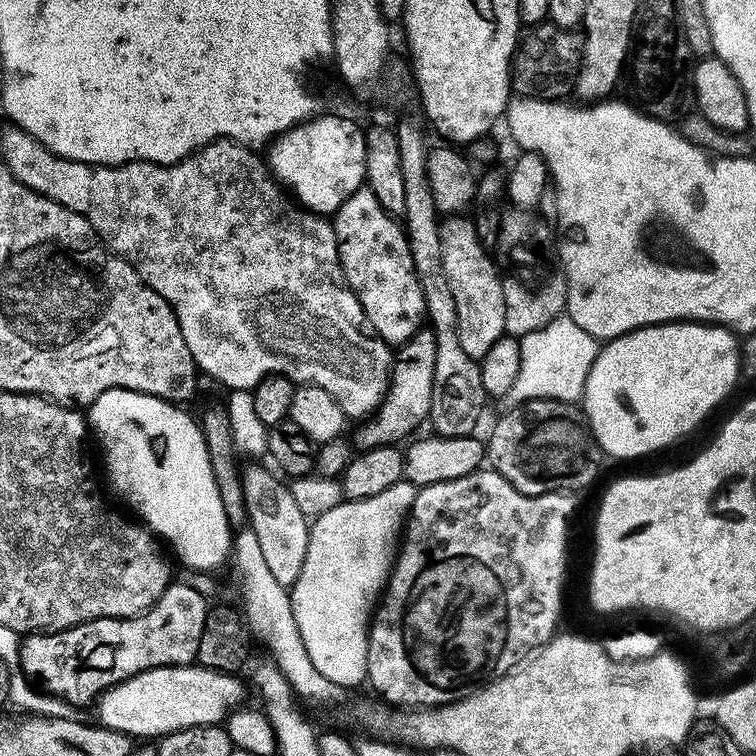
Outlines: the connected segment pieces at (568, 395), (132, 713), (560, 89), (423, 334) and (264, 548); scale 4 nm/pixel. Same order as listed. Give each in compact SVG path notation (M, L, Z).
M568 315L559 316L546 326L533 327L530 334L519 337L521 348L521 366L518 376L514 379L507 399L513 405L523 404L525 400L566 400L576 402L583 397L586 378L590 366L594 366L598 351L598 341L578 322Z
M199 666L151 668L114 685L99 697L99 723L133 738L159 738L167 732L177 732L183 728L220 724L232 709L245 703L244 684L240 678L236 674L215 672Z
M551 22L531 25L517 39L516 53L512 56L513 93L539 100L564 100L571 97L583 57L584 38L577 29L563 28Z
M421 326L414 335L408 339L408 343L403 345L395 353L392 361L392 370L388 377L388 392L379 408L363 421L364 424L356 432L354 444L357 449L377 448L383 444L399 445L399 440L407 441L413 435L412 431L421 423L427 421L430 402L434 394L434 357L438 355L438 342L434 342L434 334L431 327Z
M264 468L245 470L242 490L246 506L247 523L257 535L258 546L278 582L290 588L301 573L302 562L309 545L309 521L294 502L291 487L282 484L272 473Z

